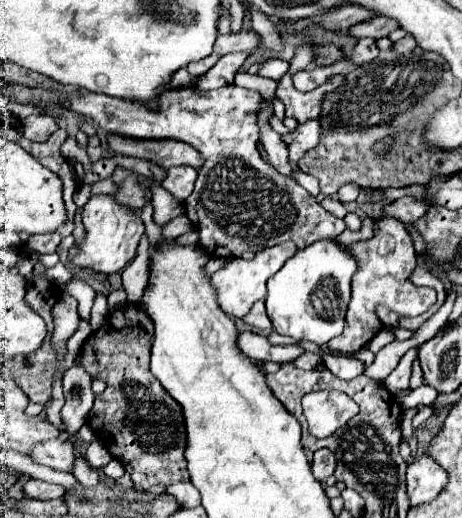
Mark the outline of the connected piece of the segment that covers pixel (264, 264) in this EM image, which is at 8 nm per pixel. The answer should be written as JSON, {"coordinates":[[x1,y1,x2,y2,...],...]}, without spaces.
{"coordinates":[[287,241,287,243,281,243,281,245,275,245,275,247,267,247,263,251,259,251,253,259,229,259,219,271,215,271,211,275,211,285,215,287,217,291,217,301,219,301,219,307,227,313,227,315,233,315,233,317,243,317,255,301,259,299,265,299,267,297,267,279,271,275,275,275,275,271,279,271,283,267,283,263,293,257,297,253,297,247,293,245,293,241]]}

